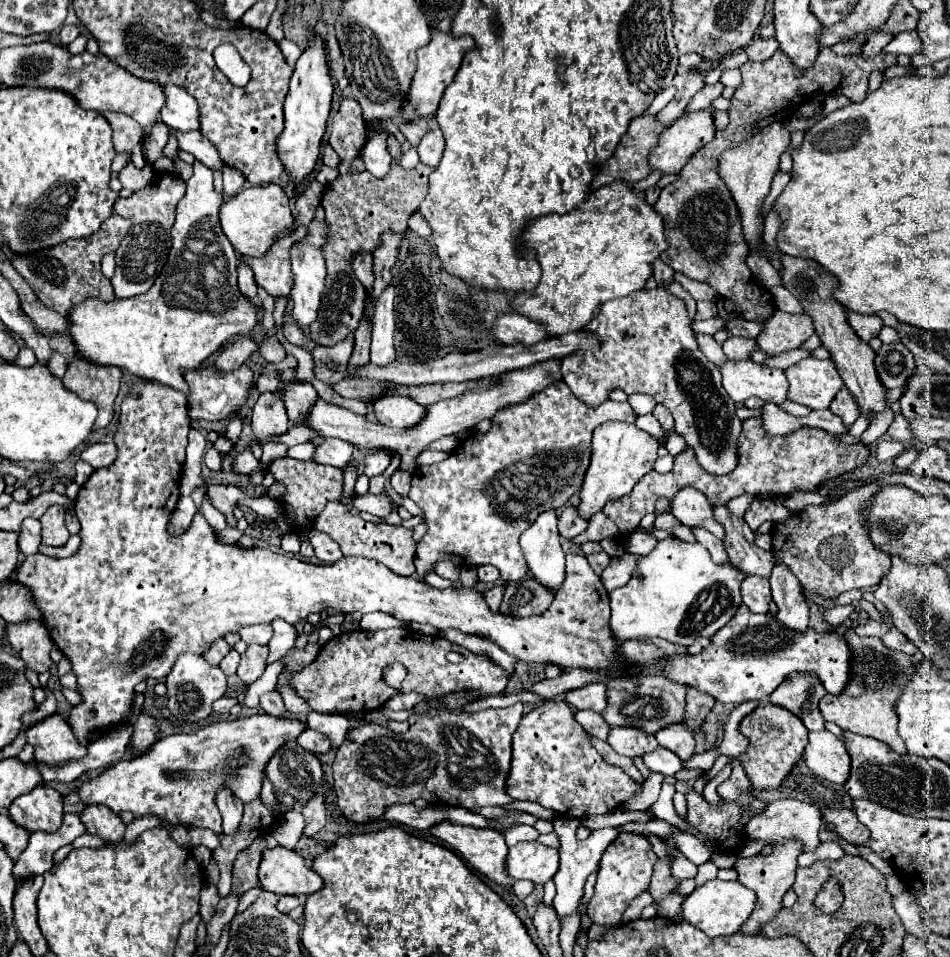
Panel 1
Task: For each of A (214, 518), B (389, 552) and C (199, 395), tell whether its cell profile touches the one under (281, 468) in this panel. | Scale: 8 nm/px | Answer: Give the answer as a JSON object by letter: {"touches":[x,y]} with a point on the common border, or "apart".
{"A":"apart","B":{"touches":[322,510]},"C":"apart"}

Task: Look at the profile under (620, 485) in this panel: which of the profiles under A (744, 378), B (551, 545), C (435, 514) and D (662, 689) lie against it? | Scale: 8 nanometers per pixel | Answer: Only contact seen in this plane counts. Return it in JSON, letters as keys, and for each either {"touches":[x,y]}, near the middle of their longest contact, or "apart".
{"A":"apart","B":"apart","C":{"touches":[591,445]},"D":"apart"}

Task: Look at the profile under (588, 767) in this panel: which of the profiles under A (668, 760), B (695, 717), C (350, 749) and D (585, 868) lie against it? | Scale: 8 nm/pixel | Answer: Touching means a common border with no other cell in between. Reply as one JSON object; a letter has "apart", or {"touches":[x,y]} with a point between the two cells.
{"A":"apart","B":"apart","C":{"touches":[510,761]},"D":{"touches":[567,816]}}

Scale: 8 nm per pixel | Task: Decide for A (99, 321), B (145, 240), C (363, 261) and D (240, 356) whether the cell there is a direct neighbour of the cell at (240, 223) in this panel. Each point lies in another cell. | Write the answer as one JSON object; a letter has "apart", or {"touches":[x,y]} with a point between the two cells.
{"A":{"touches":[223,231]},"B":"apart","C":"apart","D":"apart"}

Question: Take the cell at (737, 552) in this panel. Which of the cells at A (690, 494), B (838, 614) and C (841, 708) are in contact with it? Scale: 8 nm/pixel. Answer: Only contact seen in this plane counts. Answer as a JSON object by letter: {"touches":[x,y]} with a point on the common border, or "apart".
{"A":{"touches":[717,522]},"B":"apart","C":"apart"}

